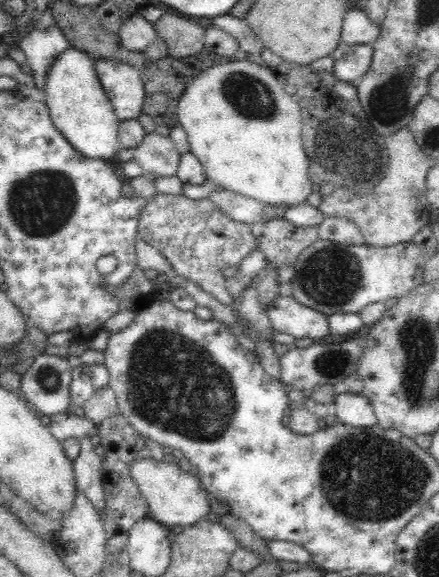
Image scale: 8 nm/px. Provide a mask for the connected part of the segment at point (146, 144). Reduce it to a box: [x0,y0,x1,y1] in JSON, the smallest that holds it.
[134,132,180,178]

